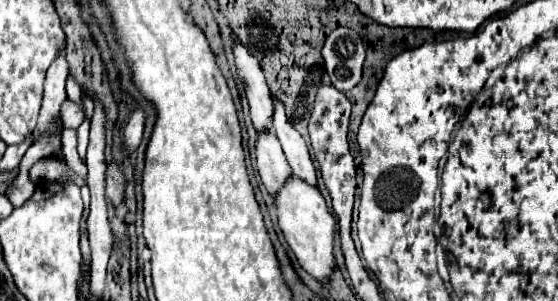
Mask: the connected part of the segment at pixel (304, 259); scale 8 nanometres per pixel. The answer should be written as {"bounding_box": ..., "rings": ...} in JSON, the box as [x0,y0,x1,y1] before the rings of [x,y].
{"bounding_box":[274,174,336,282],"rings":[[[292,174],[286,178],[286,184],[282,184],[282,188],[274,196],[274,200],[276,200],[276,214],[278,214],[280,230],[284,232],[284,238],[288,242],[288,246],[292,248],[292,252],[296,254],[300,266],[308,274],[312,274],[314,278],[324,282],[334,268],[332,248],[334,248],[336,220],[328,212],[326,200],[320,194],[318,186],[310,186],[308,182],[304,182],[302,178]]]}

